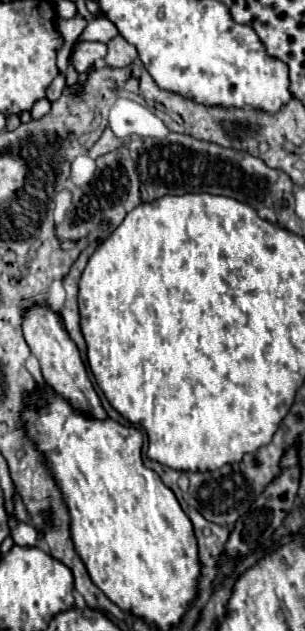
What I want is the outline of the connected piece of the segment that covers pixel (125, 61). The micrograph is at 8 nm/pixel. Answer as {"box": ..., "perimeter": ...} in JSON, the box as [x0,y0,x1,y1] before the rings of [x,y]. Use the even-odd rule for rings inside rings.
{"box":[105,35,137,67],"perimeter":[[[117,35],[115,39],[111,39],[107,43],[107,49],[109,51],[107,51],[105,61],[111,67],[127,67],[127,65],[131,65],[137,59],[137,47],[131,45],[131,43],[127,43],[121,35]]]}

